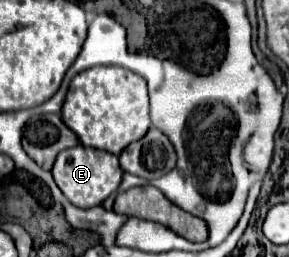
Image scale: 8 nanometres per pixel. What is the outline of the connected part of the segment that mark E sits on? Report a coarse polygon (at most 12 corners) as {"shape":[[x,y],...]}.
{"shape":[[76,145],[52,167],[76,207],[96,207],[118,189],[116,155]]}

